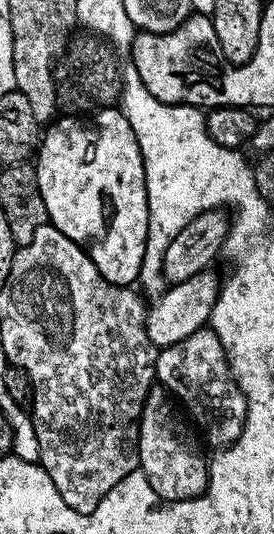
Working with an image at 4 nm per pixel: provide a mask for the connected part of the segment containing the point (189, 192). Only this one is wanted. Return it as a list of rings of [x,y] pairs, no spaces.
[[[132,66],[126,67],[123,72],[119,107],[125,113],[127,122],[131,122],[131,130],[135,130],[135,138],[139,142],[145,171],[149,221],[147,222],[147,242],[143,250],[143,266],[139,284],[140,287],[145,287],[146,297],[157,298],[167,288],[165,275],[161,271],[163,270],[163,254],[171,238],[175,238],[175,234],[179,234],[179,230],[183,230],[183,226],[187,226],[191,218],[204,212],[224,209],[226,207],[224,204],[229,204],[233,216],[241,212],[241,204],[245,204],[245,200],[251,195],[251,164],[250,161],[247,162],[241,157],[240,151],[224,149],[211,138],[208,130],[205,129],[206,113],[204,111],[186,104],[159,102],[159,98],[155,98],[147,90],[147,86],[143,86],[139,74]]]

